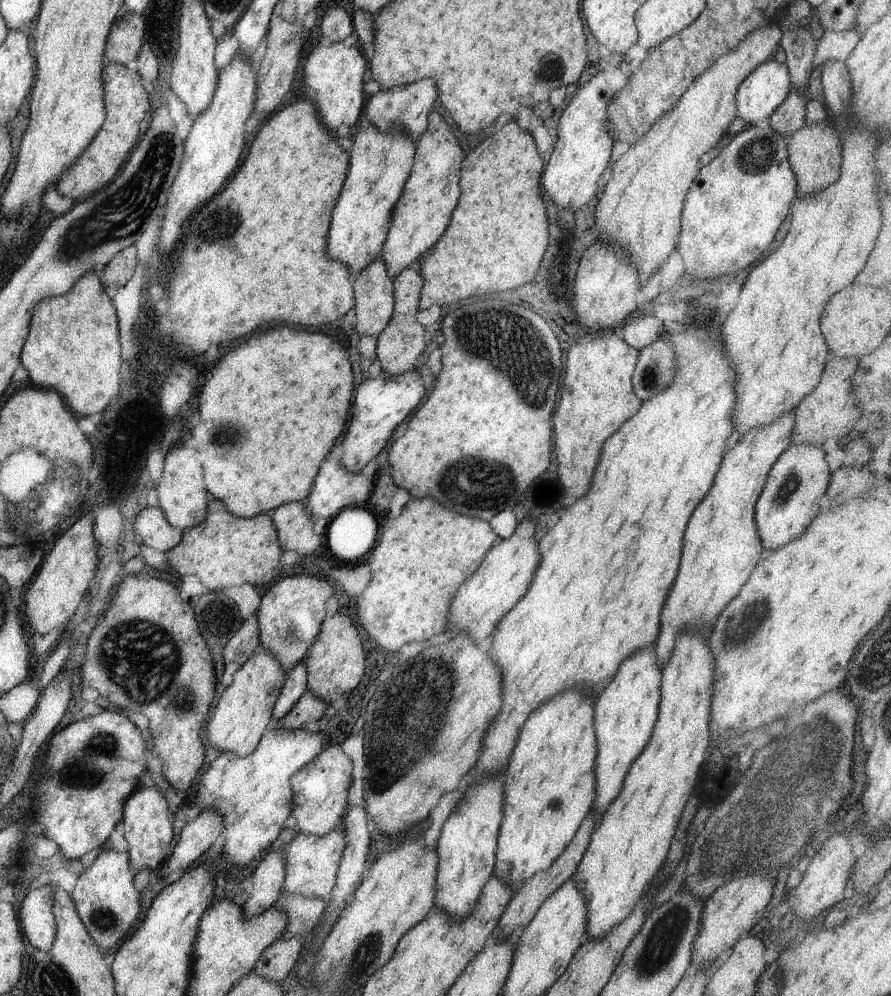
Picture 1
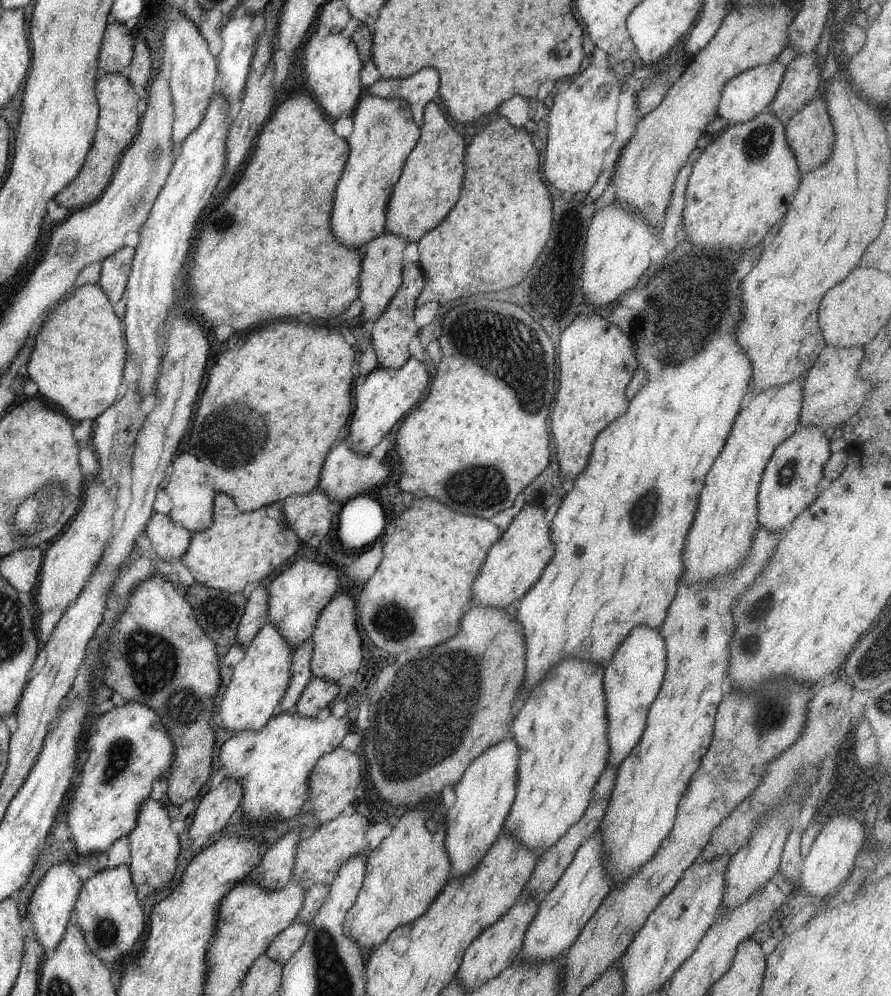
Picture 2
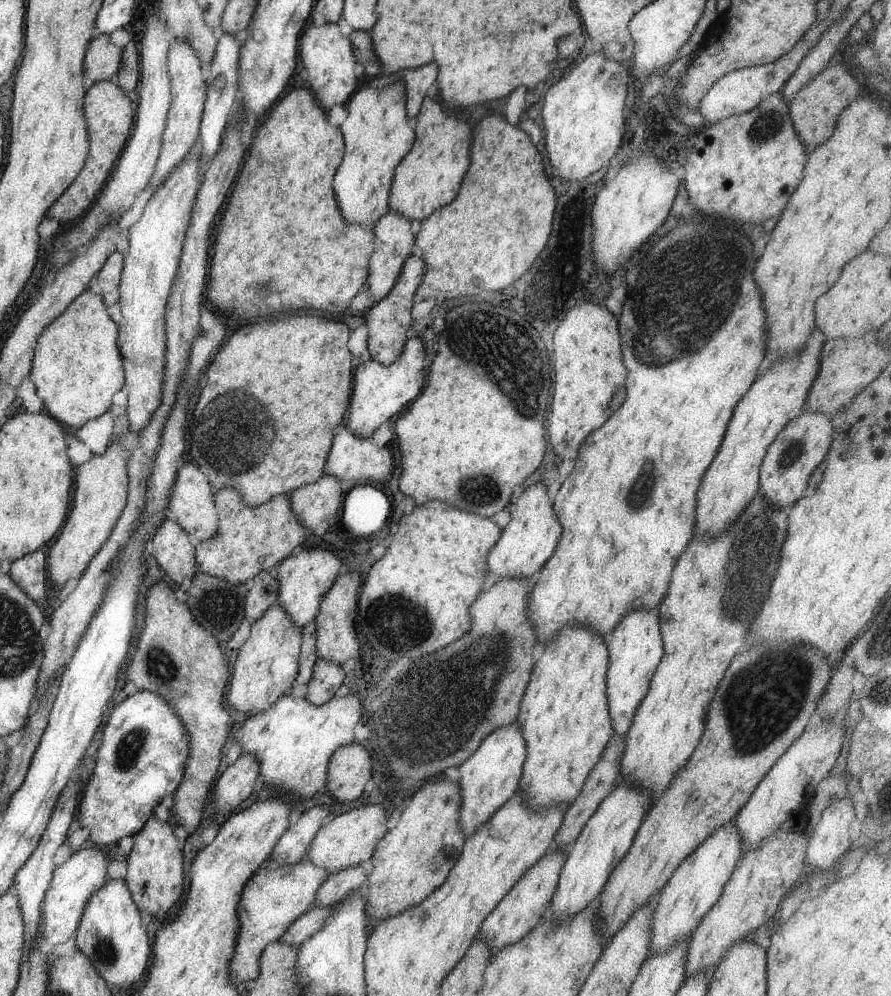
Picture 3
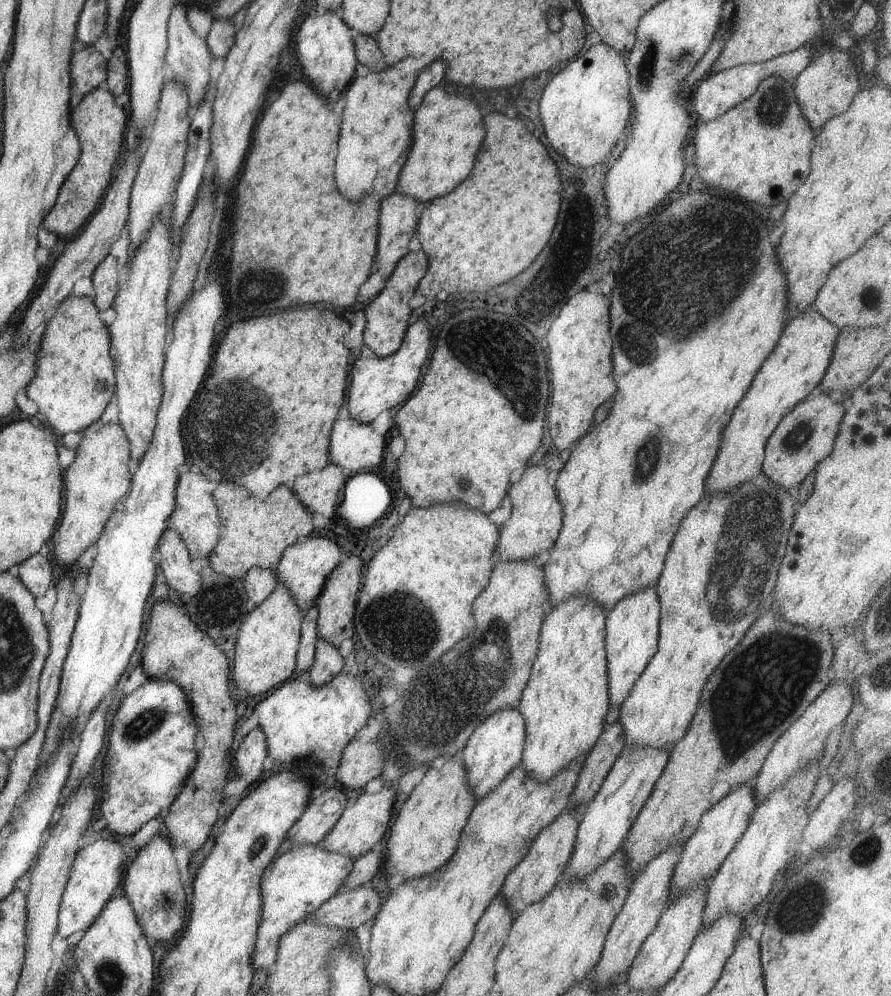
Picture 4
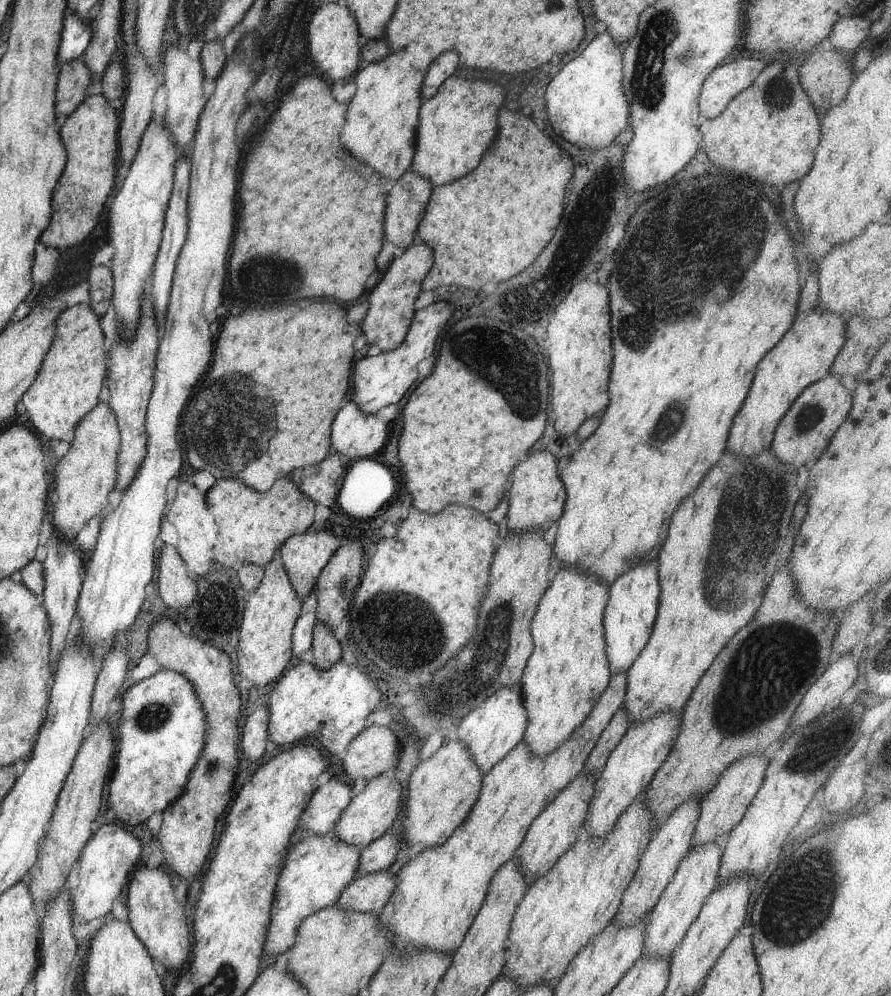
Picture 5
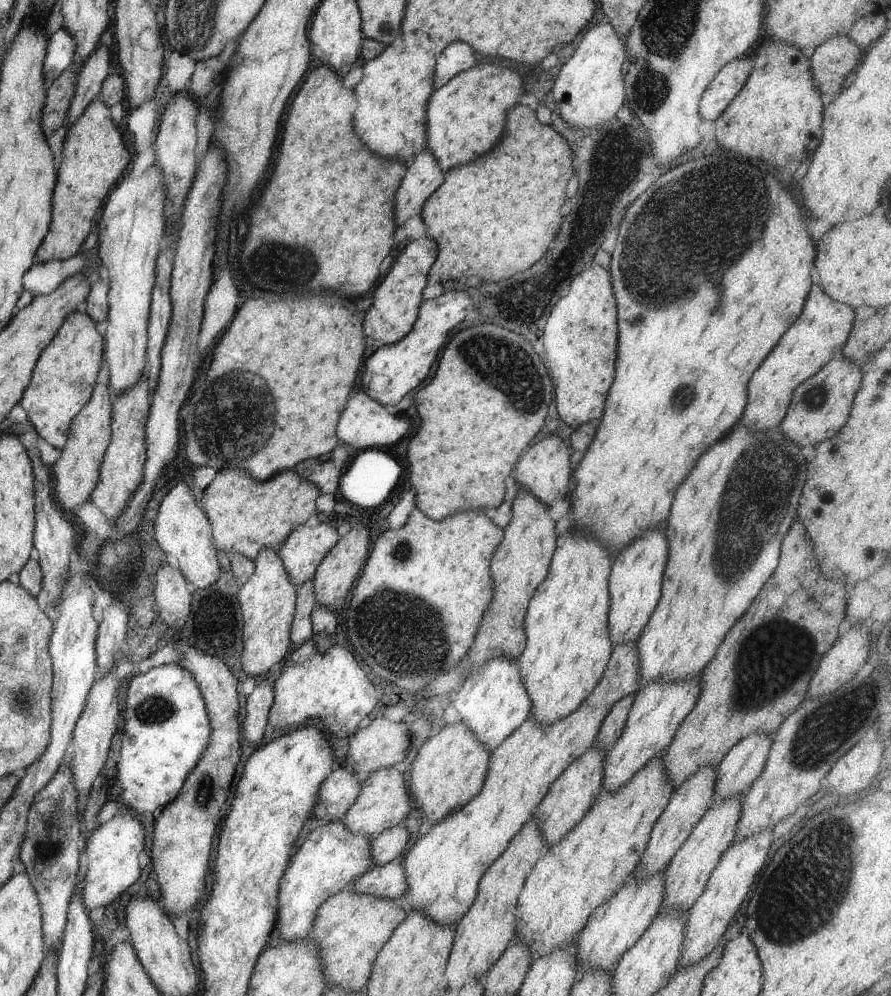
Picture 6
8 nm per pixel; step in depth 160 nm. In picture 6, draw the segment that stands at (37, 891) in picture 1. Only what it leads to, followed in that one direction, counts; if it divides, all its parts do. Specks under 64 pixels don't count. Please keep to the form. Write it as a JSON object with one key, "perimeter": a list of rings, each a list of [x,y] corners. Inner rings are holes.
{"perimeter":[[[116,814],[108,822],[97,826],[86,845],[85,874],[79,882],[81,897],[88,912],[100,906],[108,906],[124,890],[142,876],[138,854],[144,850],[144,828],[130,815]]]}

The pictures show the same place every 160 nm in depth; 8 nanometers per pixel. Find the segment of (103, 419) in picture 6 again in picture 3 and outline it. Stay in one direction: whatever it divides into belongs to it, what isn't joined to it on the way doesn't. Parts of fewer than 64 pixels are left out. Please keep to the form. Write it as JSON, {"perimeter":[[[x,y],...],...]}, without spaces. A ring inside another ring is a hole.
{"perimeter":[[[120,440],[108,444],[102,456],[94,455],[87,464],[76,468],[77,484],[74,490],[74,505],[70,517],[48,550],[47,571],[54,588],[62,588],[69,580],[80,577],[89,567],[89,563],[109,541],[127,504],[128,458],[131,448],[124,447]]]}

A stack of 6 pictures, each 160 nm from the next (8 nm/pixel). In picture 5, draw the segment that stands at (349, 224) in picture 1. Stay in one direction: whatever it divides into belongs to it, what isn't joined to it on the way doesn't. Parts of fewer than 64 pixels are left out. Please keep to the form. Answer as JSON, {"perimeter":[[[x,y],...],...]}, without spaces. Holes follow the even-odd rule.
{"perimeter":[[[406,48],[398,56],[387,56],[379,63],[358,69],[352,76],[358,90],[348,104],[340,144],[386,179],[398,180],[409,170],[414,158],[421,102],[438,92],[440,84],[458,70],[458,62],[456,52],[444,52],[430,64],[426,48]]]}

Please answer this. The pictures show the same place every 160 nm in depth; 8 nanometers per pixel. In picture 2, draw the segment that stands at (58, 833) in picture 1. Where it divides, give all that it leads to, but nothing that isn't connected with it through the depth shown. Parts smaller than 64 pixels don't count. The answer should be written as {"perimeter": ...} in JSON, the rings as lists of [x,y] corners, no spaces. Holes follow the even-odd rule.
{"perimeter":[[[128,702],[124,706],[116,706],[97,717],[94,726],[90,726],[86,738],[88,758],[78,774],[79,783],[72,790],[72,806],[66,812],[66,824],[72,831],[72,841],[69,842],[71,854],[86,856],[90,852],[105,852],[116,840],[127,836],[138,820],[140,806],[148,800],[154,781],[167,777],[172,768],[174,757],[174,742],[166,733],[158,714],[138,702]]]}

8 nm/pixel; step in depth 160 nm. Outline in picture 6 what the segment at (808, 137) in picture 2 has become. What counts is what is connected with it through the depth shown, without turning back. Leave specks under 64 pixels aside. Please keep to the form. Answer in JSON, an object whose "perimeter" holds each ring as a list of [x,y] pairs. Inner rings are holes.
{"perimeter":[[[834,35],[823,42],[809,58],[814,86],[821,94],[840,94],[844,80],[860,64],[863,53],[846,35]]]}

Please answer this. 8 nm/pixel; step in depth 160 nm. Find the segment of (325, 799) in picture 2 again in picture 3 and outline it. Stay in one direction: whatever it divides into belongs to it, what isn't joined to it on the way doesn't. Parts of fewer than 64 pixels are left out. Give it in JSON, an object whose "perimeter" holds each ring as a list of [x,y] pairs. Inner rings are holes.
{"perimeter":[[[351,743],[338,748],[329,758],[327,792],[331,793],[333,802],[348,804],[358,800],[366,790],[367,784],[372,780],[372,759],[363,745]]]}

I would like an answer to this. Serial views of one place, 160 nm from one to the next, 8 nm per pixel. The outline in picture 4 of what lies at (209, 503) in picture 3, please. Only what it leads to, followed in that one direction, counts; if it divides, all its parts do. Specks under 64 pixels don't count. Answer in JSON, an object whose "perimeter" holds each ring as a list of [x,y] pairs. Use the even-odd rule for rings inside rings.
{"perimeter":[[[198,472],[179,474],[175,490],[176,506],[167,520],[167,528],[178,531],[194,558],[207,557],[220,540],[221,521],[218,507],[212,498],[212,487],[206,476]]]}

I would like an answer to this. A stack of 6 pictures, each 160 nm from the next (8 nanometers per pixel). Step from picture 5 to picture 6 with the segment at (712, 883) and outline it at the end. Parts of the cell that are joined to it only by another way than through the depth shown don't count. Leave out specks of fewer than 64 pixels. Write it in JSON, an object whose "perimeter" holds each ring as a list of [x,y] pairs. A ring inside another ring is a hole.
{"perimeter":[[[742,795],[723,801],[714,800],[712,807],[706,811],[700,822],[694,825],[688,840],[675,852],[663,874],[664,896],[659,910],[660,915],[665,911],[674,911],[675,909],[688,914],[702,896],[712,871],[720,862],[722,853],[730,848],[737,838],[737,824],[742,801]]]}

